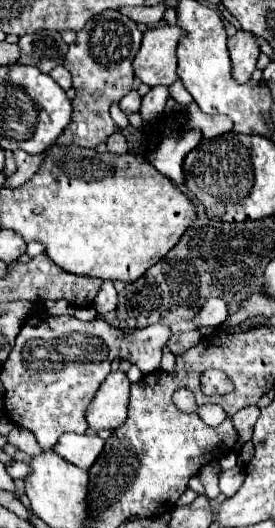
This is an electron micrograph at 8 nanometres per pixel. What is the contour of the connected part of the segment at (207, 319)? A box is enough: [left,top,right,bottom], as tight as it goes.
[192,297,228,329]

